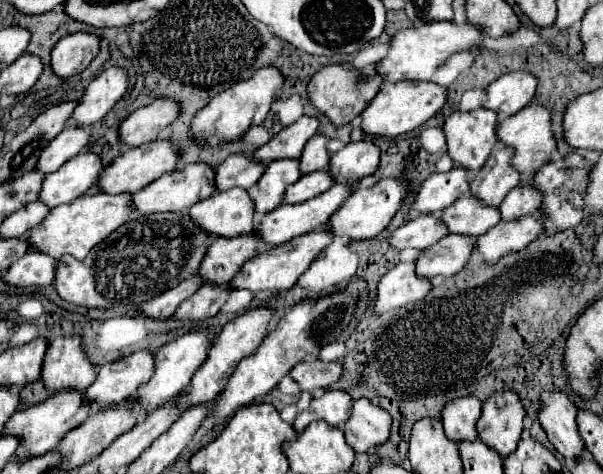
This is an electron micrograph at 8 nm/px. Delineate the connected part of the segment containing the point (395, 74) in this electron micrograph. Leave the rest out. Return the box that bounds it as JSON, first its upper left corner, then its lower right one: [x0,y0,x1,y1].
[376,22,484,82]

